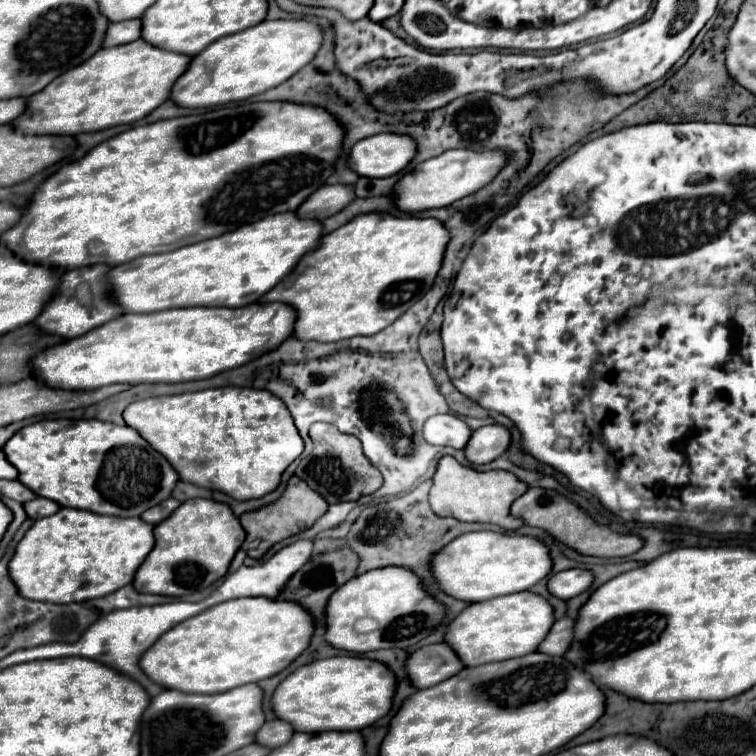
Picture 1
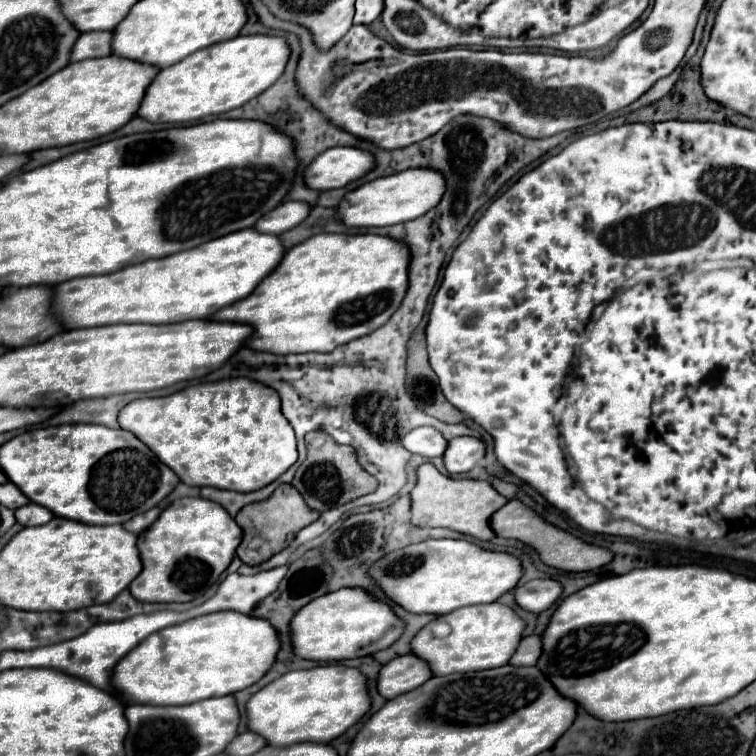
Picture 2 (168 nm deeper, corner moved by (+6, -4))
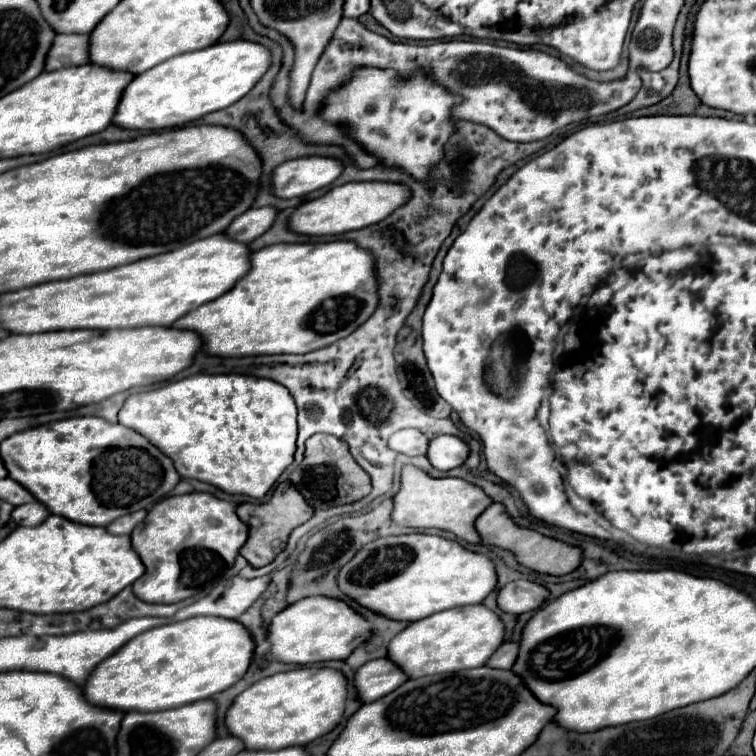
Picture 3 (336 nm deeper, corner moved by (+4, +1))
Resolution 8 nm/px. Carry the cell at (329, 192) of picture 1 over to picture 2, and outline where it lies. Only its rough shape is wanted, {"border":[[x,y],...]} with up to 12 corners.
{"border":[[286,201],[254,227],[280,235],[310,215],[306,201]]}

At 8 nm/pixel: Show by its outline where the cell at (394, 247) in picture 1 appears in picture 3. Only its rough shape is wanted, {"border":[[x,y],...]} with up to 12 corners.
{"border":[[354,242],[274,244],[172,328],[220,358],[306,354],[378,306]]}

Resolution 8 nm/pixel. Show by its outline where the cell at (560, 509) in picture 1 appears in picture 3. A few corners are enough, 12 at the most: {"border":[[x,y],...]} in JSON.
{"border":[[502,504],[474,522],[484,546],[516,562],[564,576],[582,550],[516,526]]}

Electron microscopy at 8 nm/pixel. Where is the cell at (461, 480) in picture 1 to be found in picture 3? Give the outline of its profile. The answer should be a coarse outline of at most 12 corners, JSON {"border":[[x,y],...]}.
{"border":[[402,468],[394,524],[480,542],[492,504],[462,478]]}

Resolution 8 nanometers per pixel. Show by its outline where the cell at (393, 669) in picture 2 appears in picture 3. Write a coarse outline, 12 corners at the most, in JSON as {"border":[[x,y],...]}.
{"border":[[388,658],[356,670],[360,702],[374,702],[408,678]]}

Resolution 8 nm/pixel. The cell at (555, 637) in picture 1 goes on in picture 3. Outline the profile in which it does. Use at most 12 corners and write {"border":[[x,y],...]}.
{"border":[[504,642],[486,662],[488,668],[510,670],[516,642]]}

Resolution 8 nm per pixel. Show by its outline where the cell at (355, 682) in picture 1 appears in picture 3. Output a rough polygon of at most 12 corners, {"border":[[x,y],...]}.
{"border":[[346,678],[258,680],[224,724],[244,750],[304,746],[344,714]]}

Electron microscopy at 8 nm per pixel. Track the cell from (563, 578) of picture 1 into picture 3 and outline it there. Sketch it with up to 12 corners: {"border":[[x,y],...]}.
{"border":[[528,580],[498,590],[502,612],[518,616],[538,610],[548,590]]}

